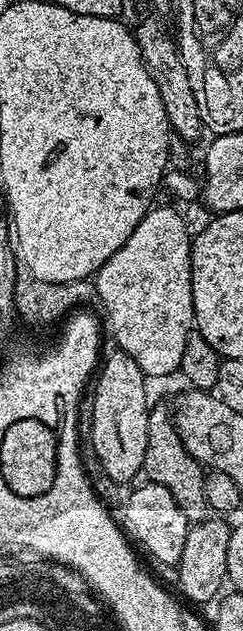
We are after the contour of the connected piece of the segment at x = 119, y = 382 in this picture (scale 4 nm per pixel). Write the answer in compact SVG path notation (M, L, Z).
M114 349L112 353L104 355L92 387L93 415L89 418L89 438L93 441L93 454L102 472L113 482L129 482L142 473L145 465L151 401L145 391L147 379L139 364L122 350Z

